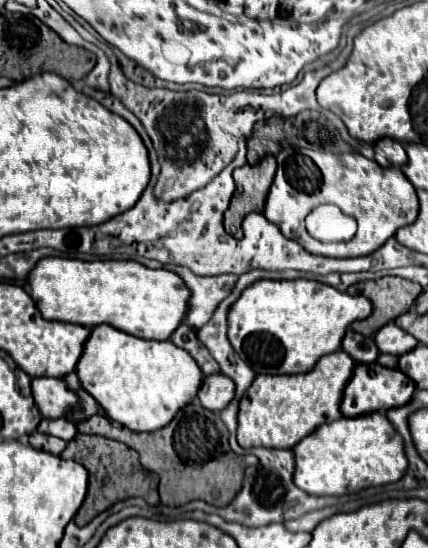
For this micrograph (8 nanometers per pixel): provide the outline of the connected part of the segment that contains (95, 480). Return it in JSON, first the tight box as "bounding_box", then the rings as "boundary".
{"bounding_box":[60,435,158,527],"boundary":[[[76,435],[76,439],[68,441],[68,447],[60,455],[60,457],[78,461],[90,473],[90,485],[88,485],[86,501],[74,517],[76,525],[80,525],[80,527],[88,525],[98,513],[110,509],[114,503],[124,501],[128,497],[142,497],[150,505],[158,503],[158,479],[156,479],[156,475],[146,471],[140,465],[138,453],[116,453],[116,451],[120,451],[120,449],[116,449],[116,443],[108,441],[102,435]]]}

